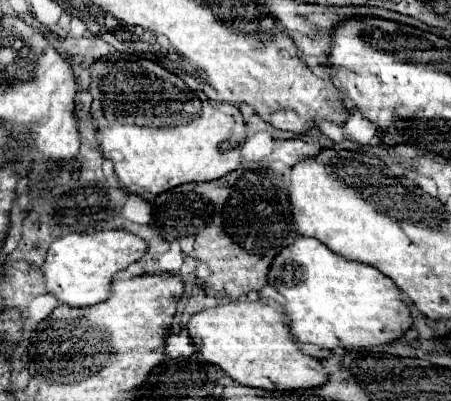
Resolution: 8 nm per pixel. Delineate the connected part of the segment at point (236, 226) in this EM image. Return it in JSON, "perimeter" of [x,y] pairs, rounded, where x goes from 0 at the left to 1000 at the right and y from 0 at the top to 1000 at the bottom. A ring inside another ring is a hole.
{"perimeter":[[[545,409],[510,434],[470,449],[470,454],[435,454],[435,459],[399,459],[373,479],[359,479],[337,504],[337,569],[355,569],[368,603],[399,608],[404,628],[421,643],[435,643],[443,658],[466,668],[466,688],[452,703],[457,738],[483,743],[501,738],[510,748],[532,743],[550,728],[572,728],[590,713],[590,683],[603,643],[639,613],[661,584],[647,564],[639,489],[634,489],[634,449],[630,439],[594,424],[585,409]]]}

